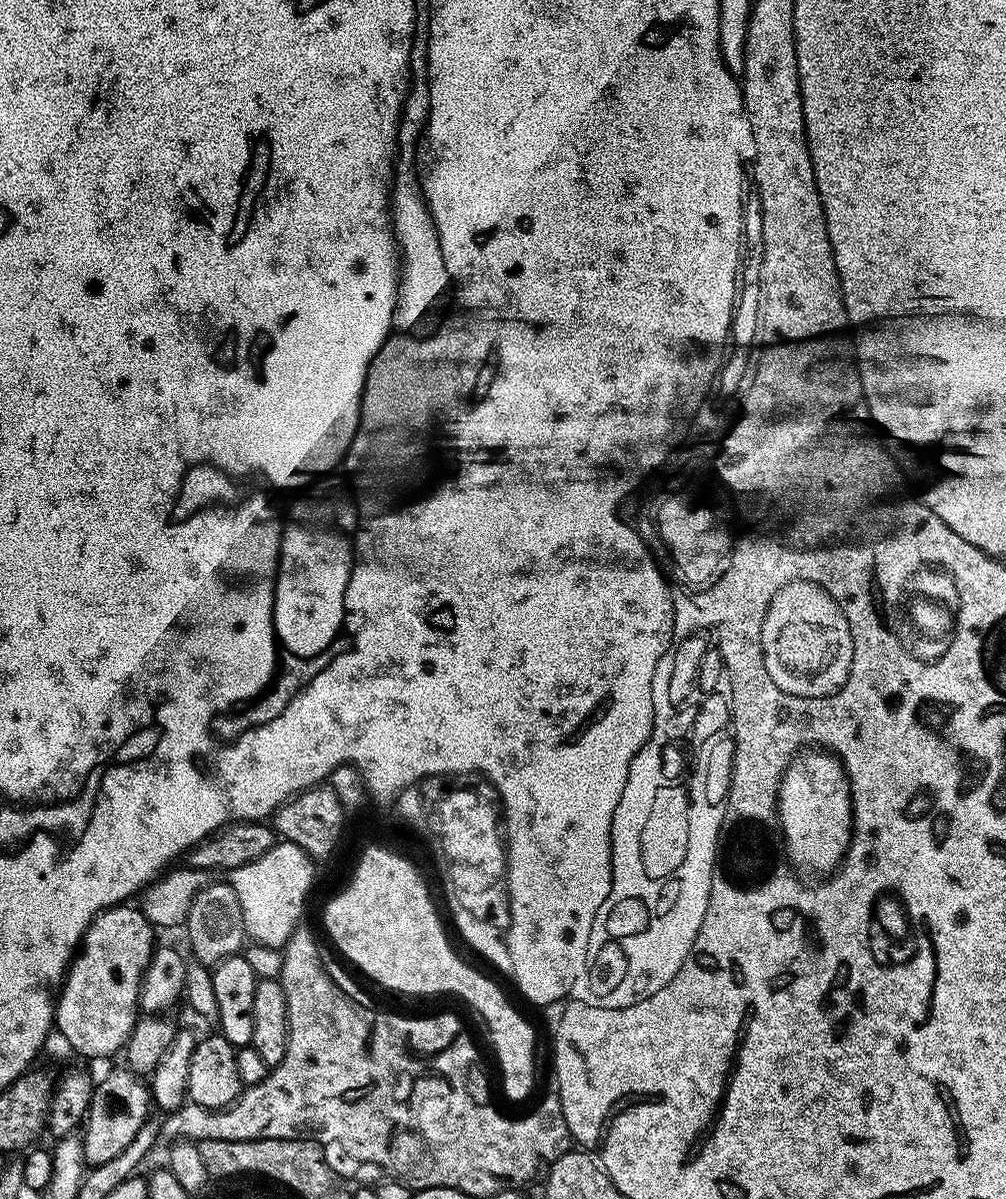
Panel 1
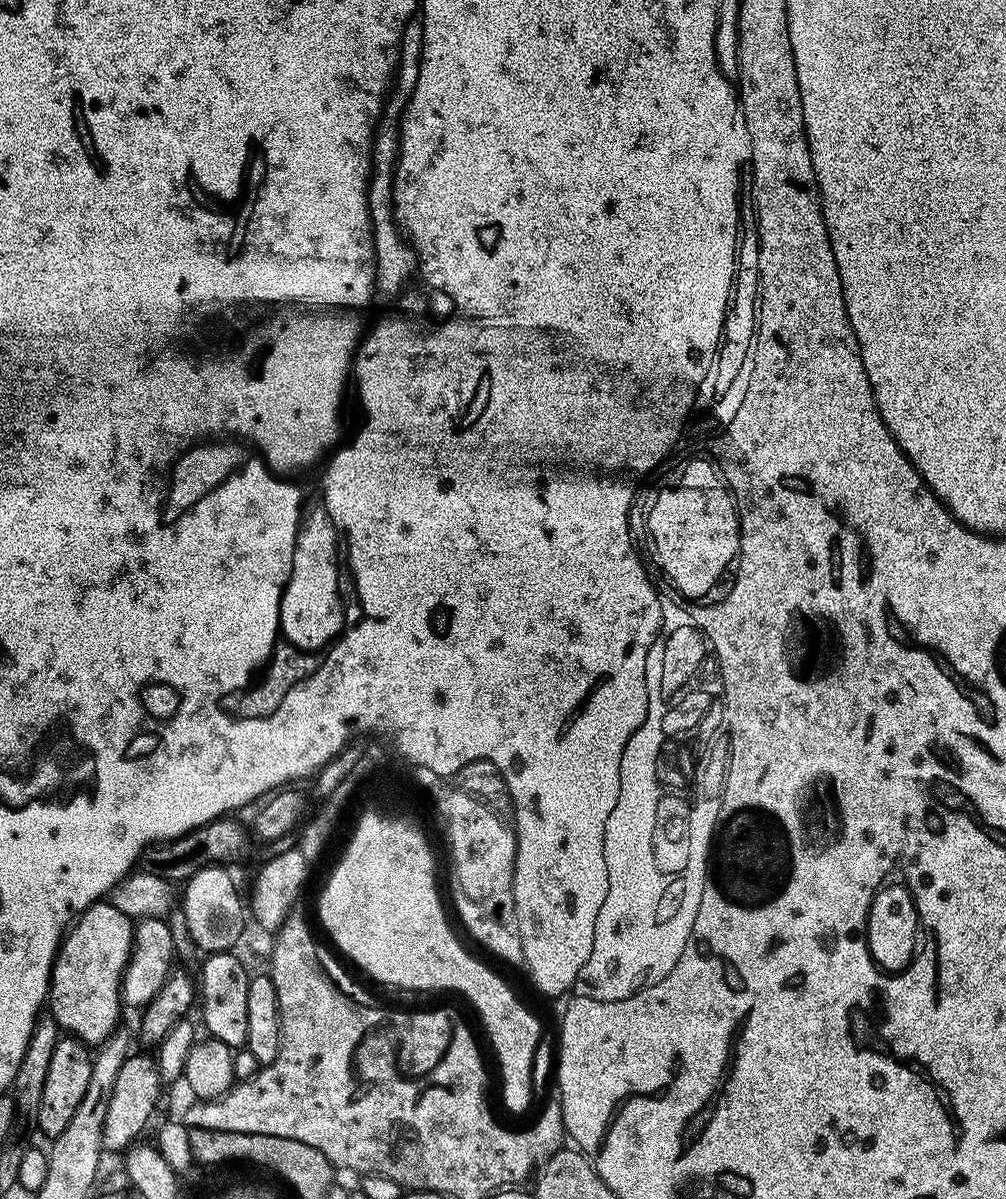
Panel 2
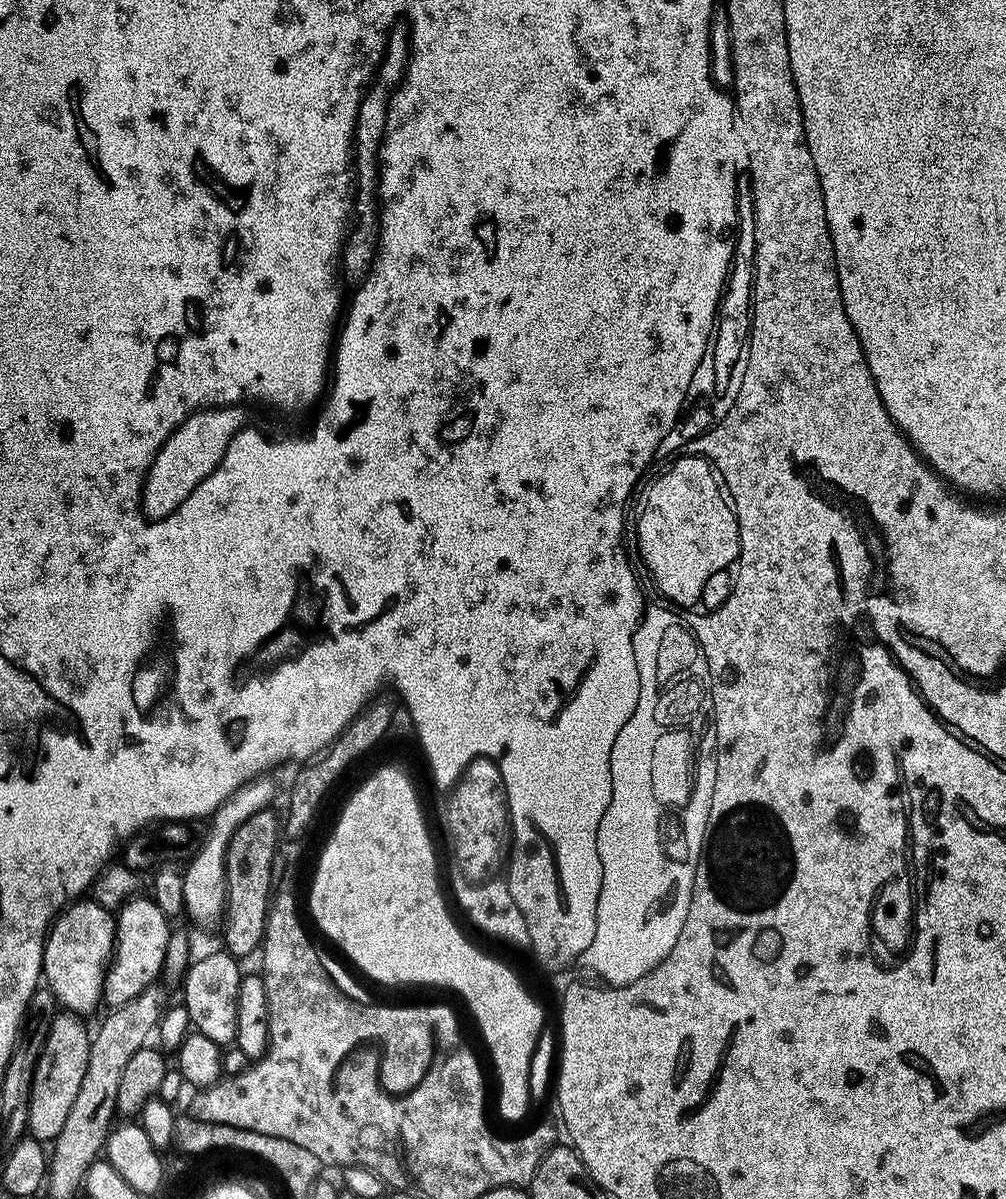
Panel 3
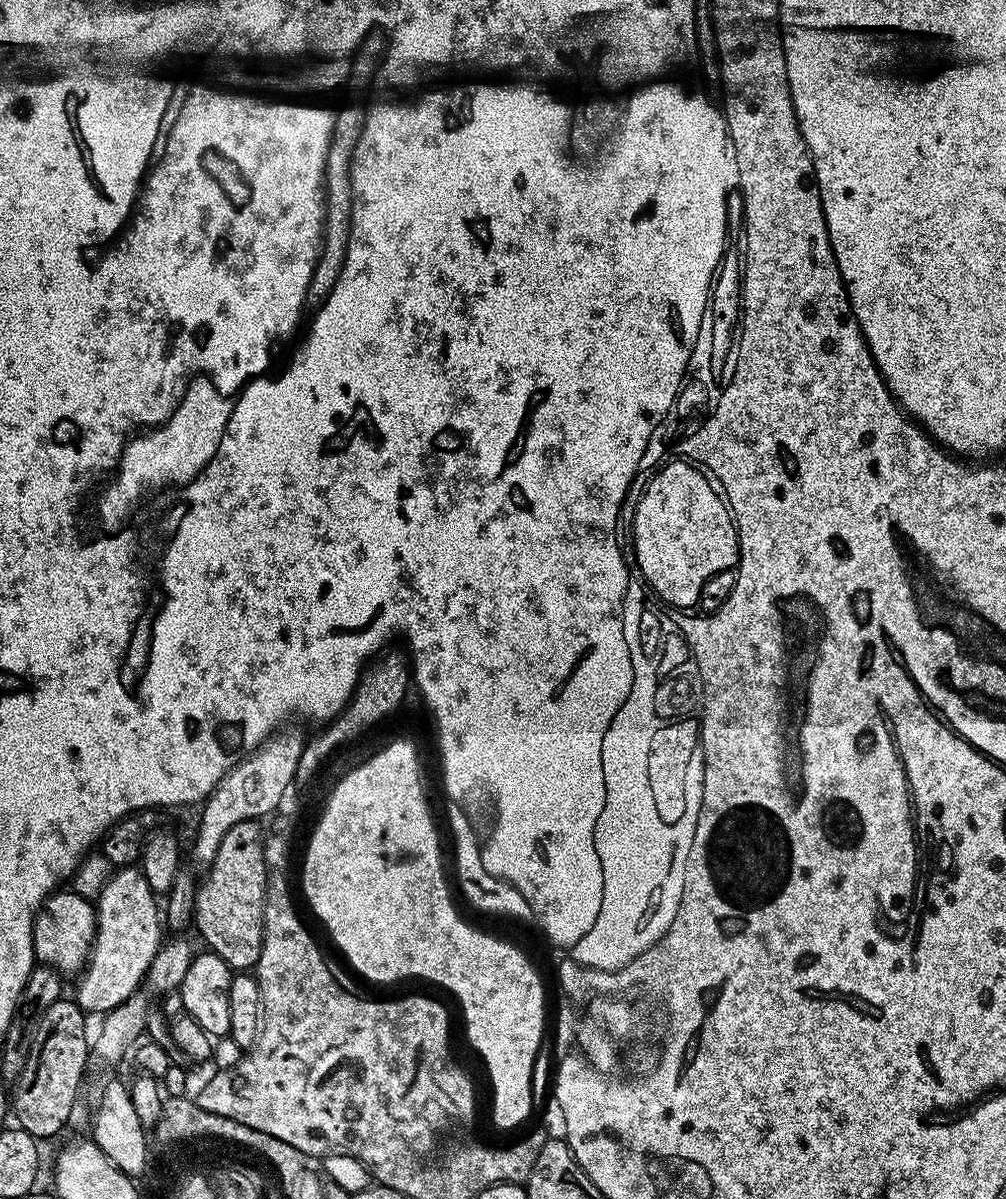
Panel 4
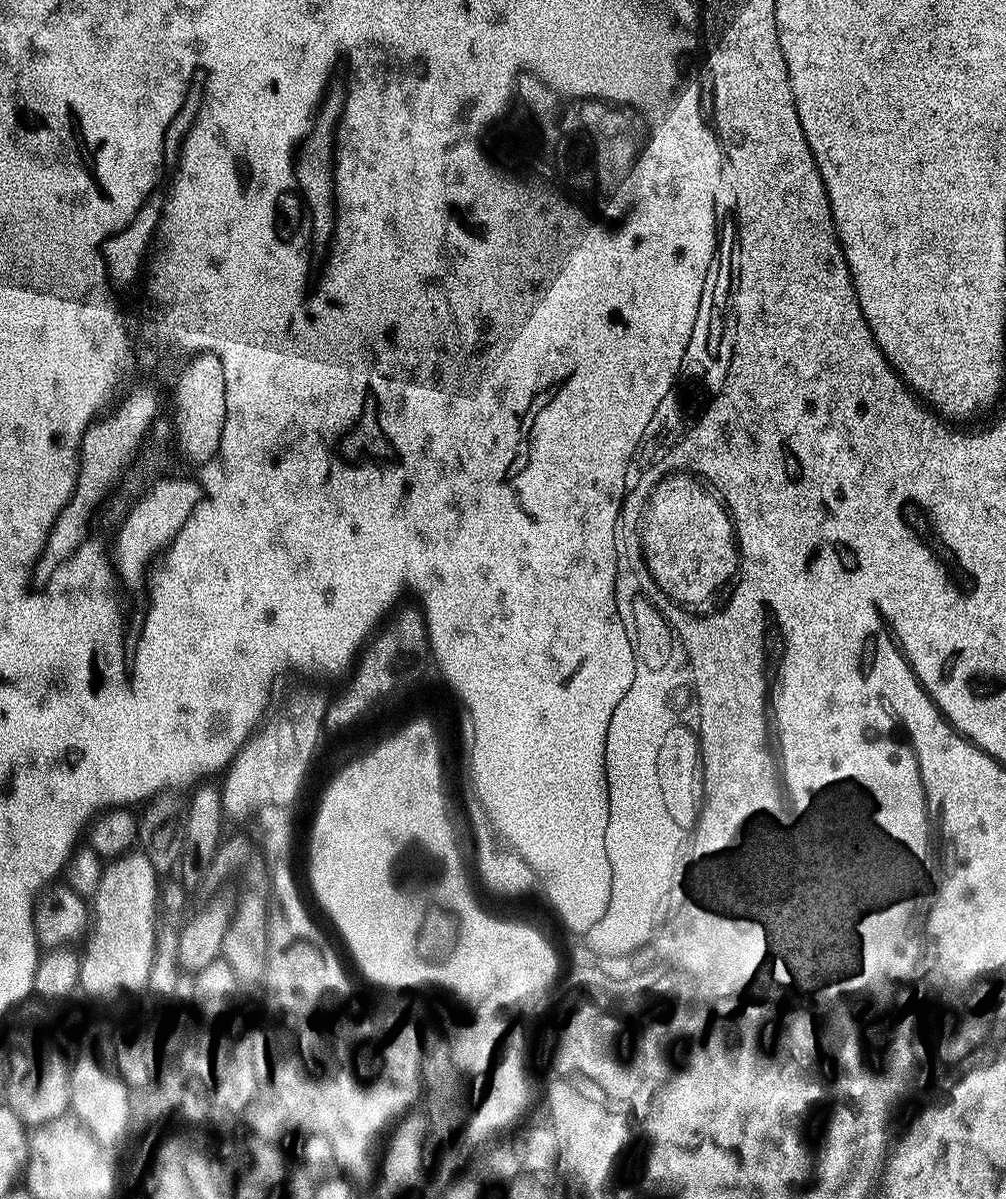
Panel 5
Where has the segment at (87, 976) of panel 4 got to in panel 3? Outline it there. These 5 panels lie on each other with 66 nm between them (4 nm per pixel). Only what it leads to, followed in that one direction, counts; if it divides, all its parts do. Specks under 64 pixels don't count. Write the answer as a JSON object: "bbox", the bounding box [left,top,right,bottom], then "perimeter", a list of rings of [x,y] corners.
{"bbox":[103,894,170,1009],"perimeter":[[[140,894],[124,901],[115,913],[116,946],[112,950],[112,963],[104,975],[103,1003],[109,1009],[116,1009],[130,1002],[136,995],[142,994],[151,984],[157,983],[164,970],[167,938],[170,920],[152,898]]]}

